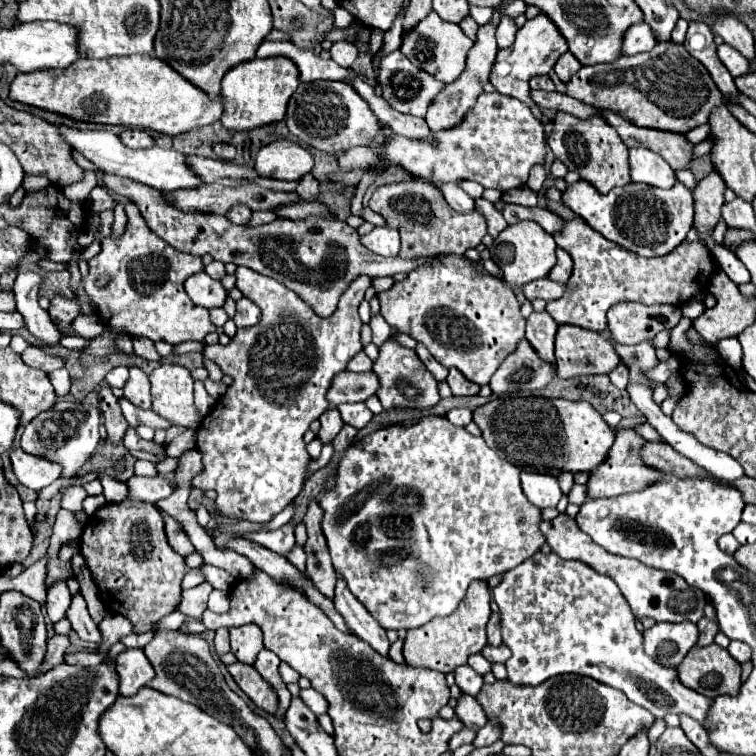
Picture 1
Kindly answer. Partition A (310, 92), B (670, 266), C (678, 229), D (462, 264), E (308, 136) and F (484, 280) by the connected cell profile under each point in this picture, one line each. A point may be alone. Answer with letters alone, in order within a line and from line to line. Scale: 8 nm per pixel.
A E
B
C
D F

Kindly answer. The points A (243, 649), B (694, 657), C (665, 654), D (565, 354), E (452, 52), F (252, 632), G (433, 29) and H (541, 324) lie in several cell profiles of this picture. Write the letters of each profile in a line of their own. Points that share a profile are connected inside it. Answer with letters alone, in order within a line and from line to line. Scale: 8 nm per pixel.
A F
B
C
D
E G
H

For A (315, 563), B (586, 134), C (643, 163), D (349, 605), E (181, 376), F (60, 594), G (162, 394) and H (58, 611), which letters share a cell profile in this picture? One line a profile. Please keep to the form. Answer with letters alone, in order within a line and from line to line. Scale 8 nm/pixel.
A
B
C
D
E G
F H

